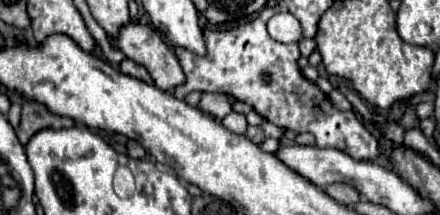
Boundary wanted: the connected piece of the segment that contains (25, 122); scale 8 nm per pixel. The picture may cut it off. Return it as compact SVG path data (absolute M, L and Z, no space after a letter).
M28 100L22 104L22 116L20 116L20 126L18 126L16 134L18 134L20 144L26 146L28 140L34 134L38 134L40 130L46 130L46 128L60 130L60 128L70 128L72 124L74 124L74 120L64 118L64 116L56 116L44 104Z

